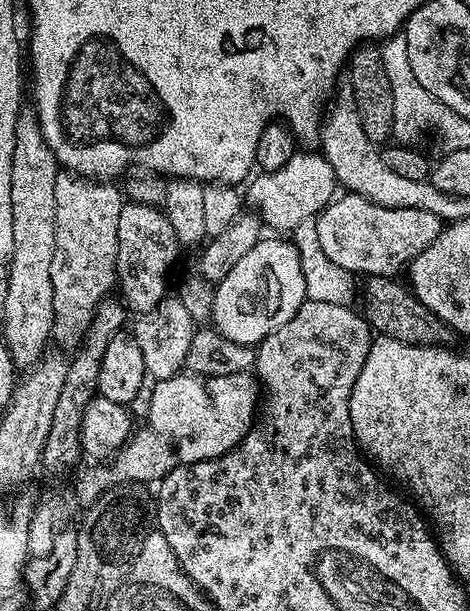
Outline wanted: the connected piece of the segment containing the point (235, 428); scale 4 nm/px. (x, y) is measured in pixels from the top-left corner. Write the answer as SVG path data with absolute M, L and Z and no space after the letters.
M243 371L242 373L234 373L233 375L227 375L226 377L208 377L207 375L194 375L191 373L181 373L174 376L173 379L161 379L155 384L156 388L152 391L152 396L148 399L148 416L144 419L144 427L137 426L133 430L132 434L129 436L127 443L124 446L116 451L114 455L111 456L110 462L107 465L90 465L94 467L88 467L80 475L80 480L76 483L76 495L75 498L81 499L84 505L90 504L97 499L102 492L108 490L109 487L117 483L142 483L145 485L155 484L157 481L164 478L169 471L172 470L174 466L174 460L172 460L172 455L176 458L175 462L177 464L183 465L186 463L197 463L203 459L213 459L219 455L226 454L227 451L236 447L241 443L242 440L246 437L246 433L252 427L252 424L256 422L258 418L258 404L262 399L262 388L255 376L255 374Z

